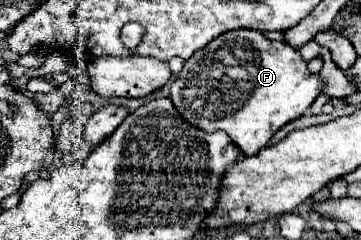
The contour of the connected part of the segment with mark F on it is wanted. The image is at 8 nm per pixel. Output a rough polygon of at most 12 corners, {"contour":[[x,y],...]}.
{"contour":[[229,30],[171,84],[179,114],[257,154],[323,90],[289,44]]}

